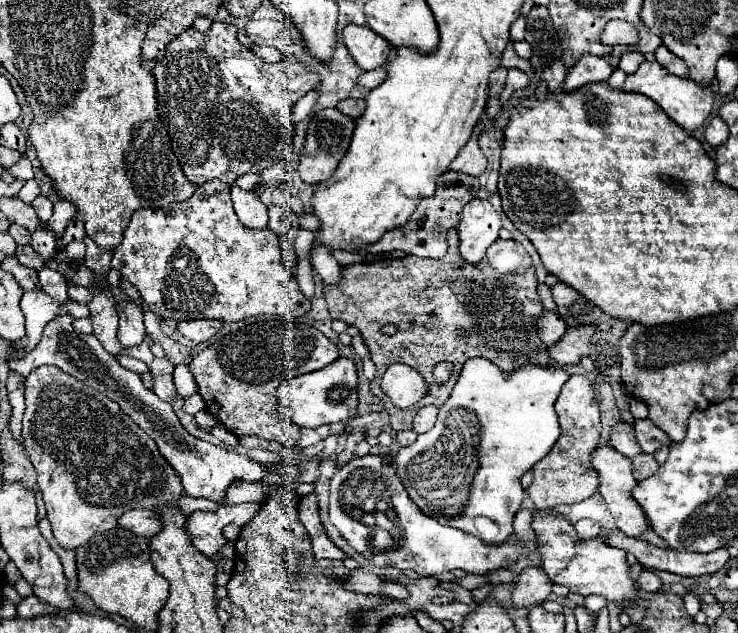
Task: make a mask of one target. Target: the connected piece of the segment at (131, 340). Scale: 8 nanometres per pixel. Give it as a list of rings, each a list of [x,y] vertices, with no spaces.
[[[134,301],[120,303],[120,329],[118,329],[118,343],[128,349],[140,345],[146,337],[144,323],[142,323],[142,309]]]

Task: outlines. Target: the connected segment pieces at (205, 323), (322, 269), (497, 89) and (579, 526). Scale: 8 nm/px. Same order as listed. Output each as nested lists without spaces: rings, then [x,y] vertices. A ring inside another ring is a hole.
[[[200,319],[200,321],[180,321],[180,323],[176,325],[176,329],[178,329],[184,337],[192,339],[194,343],[204,343],[204,341],[208,341],[214,333],[218,333],[218,329],[220,329],[222,325],[224,325],[224,323],[222,323],[222,321],[216,321],[216,319]]]
[[[314,247],[312,249],[312,265],[324,283],[340,281],[342,265],[330,255],[330,251],[326,247]]]
[[[498,67],[492,75],[490,75],[490,85],[488,85],[488,97],[498,97],[506,85],[506,67]]]
[[[580,519],[576,525],[576,533],[578,533],[578,537],[582,539],[582,541],[588,541],[588,539],[594,539],[594,537],[598,537],[600,535],[600,525],[596,523],[596,521],[592,521],[592,519]]]

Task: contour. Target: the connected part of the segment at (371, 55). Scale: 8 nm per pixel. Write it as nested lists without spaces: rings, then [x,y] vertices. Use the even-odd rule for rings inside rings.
[[[346,25],[342,31],[342,41],[348,49],[348,53],[352,55],[352,59],[356,61],[358,67],[362,69],[374,69],[376,65],[384,65],[388,63],[390,57],[390,49],[392,45],[382,39],[380,35],[376,35],[370,27],[358,27],[358,25]]]

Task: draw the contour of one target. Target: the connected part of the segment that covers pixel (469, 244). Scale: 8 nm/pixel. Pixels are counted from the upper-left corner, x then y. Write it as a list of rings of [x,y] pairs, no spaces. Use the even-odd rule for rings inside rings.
[[[472,199],[464,211],[458,225],[460,235],[460,255],[468,263],[478,263],[486,249],[498,239],[502,221],[490,201]]]

